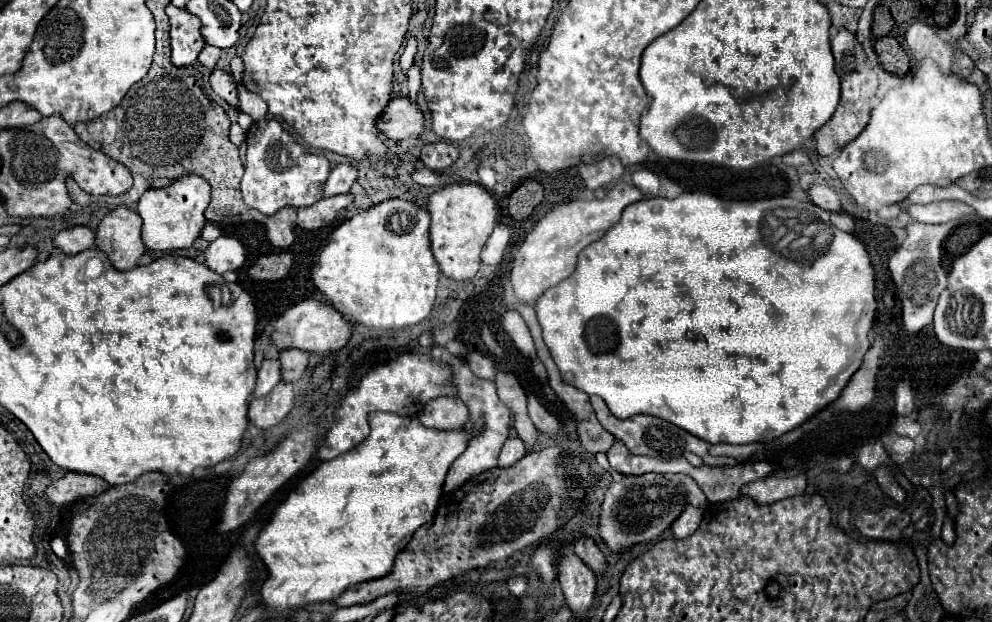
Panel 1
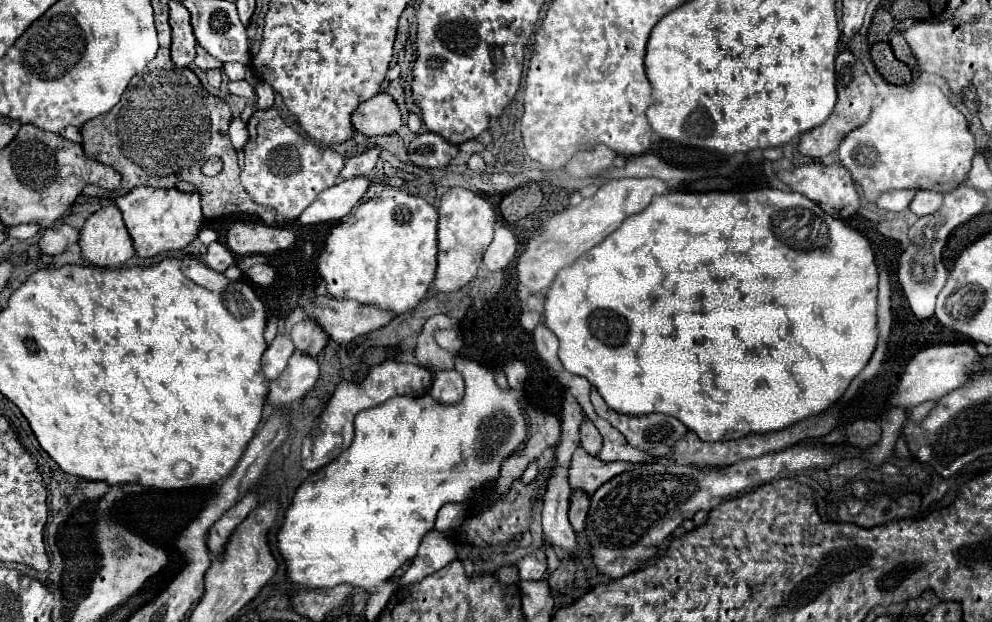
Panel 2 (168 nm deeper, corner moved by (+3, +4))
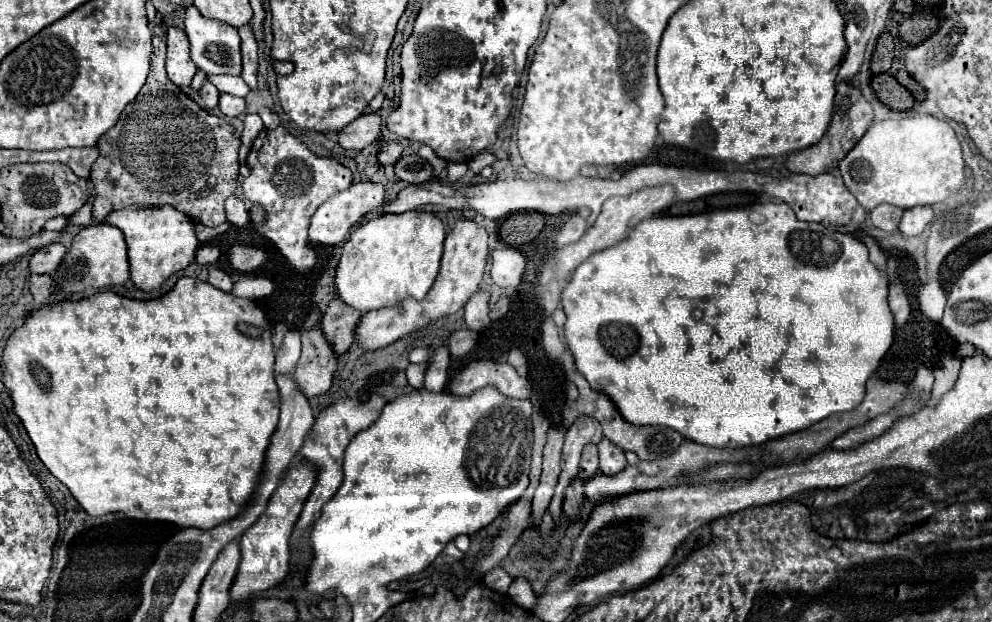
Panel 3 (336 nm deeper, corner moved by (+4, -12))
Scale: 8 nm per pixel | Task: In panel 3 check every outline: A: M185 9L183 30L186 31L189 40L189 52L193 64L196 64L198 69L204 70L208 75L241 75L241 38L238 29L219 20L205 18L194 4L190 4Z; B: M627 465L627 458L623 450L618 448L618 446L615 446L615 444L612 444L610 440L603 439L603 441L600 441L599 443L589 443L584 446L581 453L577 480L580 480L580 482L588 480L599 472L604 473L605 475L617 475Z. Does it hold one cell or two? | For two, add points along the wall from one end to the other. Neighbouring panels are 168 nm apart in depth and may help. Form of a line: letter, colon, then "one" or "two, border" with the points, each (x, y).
A: one
B: two, border (597, 443), (596, 448), (600, 471)

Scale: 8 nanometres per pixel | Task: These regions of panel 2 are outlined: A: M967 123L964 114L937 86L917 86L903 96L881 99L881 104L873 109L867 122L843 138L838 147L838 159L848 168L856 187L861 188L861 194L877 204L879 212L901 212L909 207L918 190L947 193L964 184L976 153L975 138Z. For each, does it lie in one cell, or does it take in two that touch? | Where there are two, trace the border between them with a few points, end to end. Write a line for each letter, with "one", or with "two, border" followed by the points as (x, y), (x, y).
A: two, border (915, 191), (912, 188), (888, 189), (875, 202)

